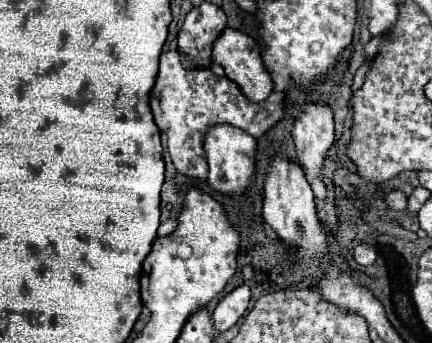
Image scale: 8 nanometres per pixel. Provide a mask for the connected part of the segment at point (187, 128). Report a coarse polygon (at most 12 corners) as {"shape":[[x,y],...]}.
{"shape":[[161,54],[151,90],[177,174],[207,180],[215,124],[260,139],[289,108],[249,102],[227,76]]}

